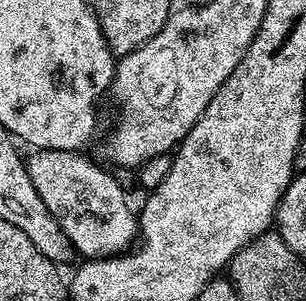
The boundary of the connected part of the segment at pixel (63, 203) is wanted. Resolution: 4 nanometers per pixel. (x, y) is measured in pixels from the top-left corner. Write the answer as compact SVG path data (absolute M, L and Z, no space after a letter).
M37 150L27 155L26 165L28 175L38 188L38 196L42 196L42 204L50 208L54 220L62 224L62 232L66 232L68 239L72 241L73 251L85 259L110 258L125 253L137 241L138 218L128 207L128 198L124 195L125 187L117 178L115 173L107 174L100 166L95 166L88 158L80 158L79 153L71 150Z

